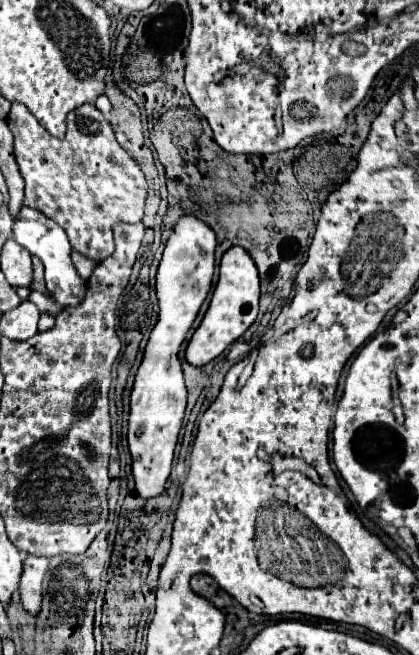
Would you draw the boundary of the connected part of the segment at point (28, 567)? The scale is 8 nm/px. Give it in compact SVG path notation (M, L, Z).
M27 555L23 563L23 573L21 573L21 601L23 607L35 615L37 609L41 609L41 581L47 571L47 559L45 557L35 557Z

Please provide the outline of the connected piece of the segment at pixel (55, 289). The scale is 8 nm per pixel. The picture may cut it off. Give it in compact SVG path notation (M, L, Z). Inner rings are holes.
M23 205L15 223L13 223L13 237L19 245L23 245L31 255L39 257L45 265L45 283L51 293L51 297L67 307L67 305L77 305L81 297L85 295L85 281L77 275L73 263L71 263L71 245L67 239L67 233L47 215L43 215L39 209Z

